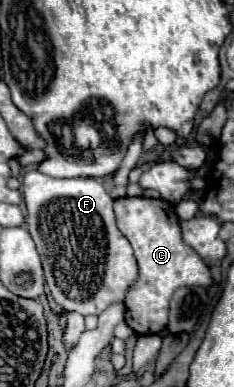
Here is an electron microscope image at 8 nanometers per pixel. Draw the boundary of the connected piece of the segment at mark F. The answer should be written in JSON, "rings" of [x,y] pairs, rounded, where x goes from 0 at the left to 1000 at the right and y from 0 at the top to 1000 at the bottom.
{"rings":[[[162,439],[111,444],[94,465],[94,496],[120,537],[120,599],[162,641],[162,656],[179,667],[188,708],[197,708],[197,739],[214,744],[214,760],[231,780],[265,801],[308,801],[350,817],[376,811],[436,811],[470,786],[530,780],[547,739],[581,729],[590,682],[564,651],[556,625],[530,615],[530,605],[496,589],[487,543],[479,543],[479,512],[453,496],[453,486],[402,465],[402,460],[299,460],[299,465],[248,465],[222,455],[197,455]]]}

